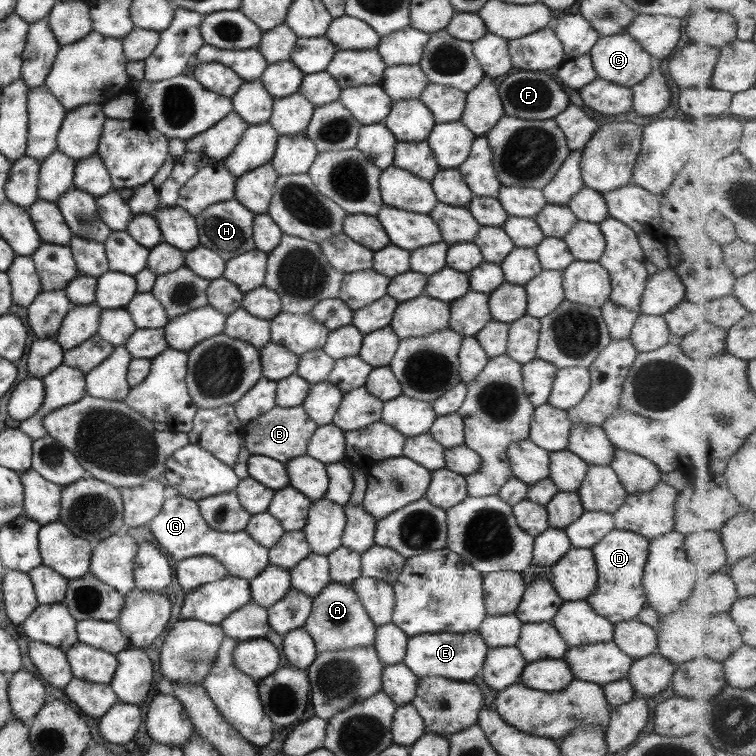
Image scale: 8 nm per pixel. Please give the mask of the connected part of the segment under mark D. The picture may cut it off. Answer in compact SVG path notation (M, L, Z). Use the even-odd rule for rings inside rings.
M615 528L590 548L596 565L597 585L586 601L597 615L612 625L619 621L635 619L645 605L641 580L648 548L649 542L643 536Z

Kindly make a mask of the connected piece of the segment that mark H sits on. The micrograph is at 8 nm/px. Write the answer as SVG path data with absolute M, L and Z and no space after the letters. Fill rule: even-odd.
M234 198L209 205L197 216L194 216L199 245L211 249L224 261L255 248L252 233L253 217L254 214L243 208L243 205L239 204Z

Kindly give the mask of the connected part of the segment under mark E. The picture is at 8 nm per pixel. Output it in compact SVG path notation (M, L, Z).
M478 633L418 634L408 637L402 663L419 678L441 676L454 681L472 682L473 676L483 666L487 649L487 645Z

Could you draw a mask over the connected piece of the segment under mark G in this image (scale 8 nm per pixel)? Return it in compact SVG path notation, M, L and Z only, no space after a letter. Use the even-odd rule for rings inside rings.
M181 496L164 500L159 512L149 522L150 532L163 550L173 560L181 561L191 556L212 556L221 564L229 576L243 580L259 575L268 564L268 550L255 542L245 531L219 532L207 526L198 512L195 501Z

